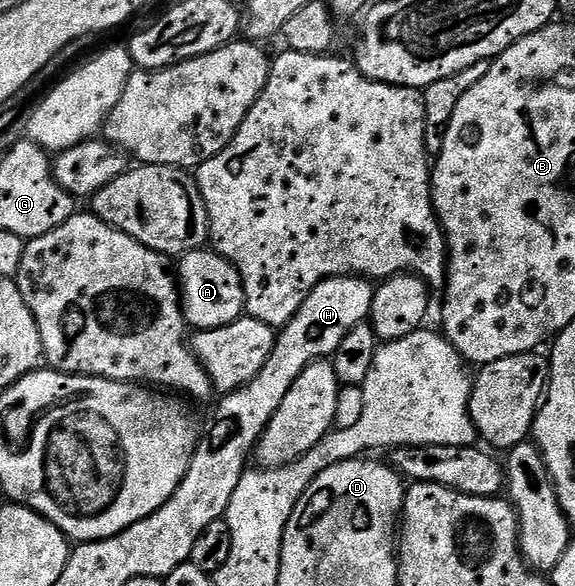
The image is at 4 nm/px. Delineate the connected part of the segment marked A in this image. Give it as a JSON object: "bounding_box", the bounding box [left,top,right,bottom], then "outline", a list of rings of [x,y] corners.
{"bounding_box":[176,248,246,331],"outline":[[[203,248],[181,255],[179,262],[182,263],[177,263],[176,277],[187,327],[195,331],[224,328],[246,314],[242,277],[227,258],[221,258],[213,249]]]}

